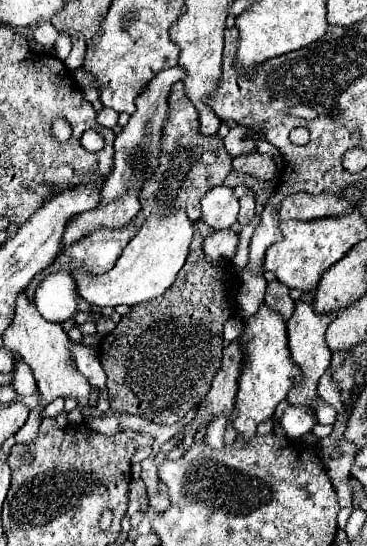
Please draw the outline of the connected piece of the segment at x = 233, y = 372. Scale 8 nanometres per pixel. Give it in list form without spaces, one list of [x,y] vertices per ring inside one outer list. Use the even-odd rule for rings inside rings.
[[[234,341],[224,349],[222,367],[212,381],[210,393],[204,397],[204,401],[198,407],[198,417],[192,419],[182,433],[178,433],[176,441],[172,439],[174,445],[182,443],[182,439],[186,435],[210,425],[210,421],[214,421],[218,415],[226,415],[230,419],[232,409],[234,409],[234,401],[236,401],[240,369],[242,369],[242,349],[240,349],[240,343]]]

